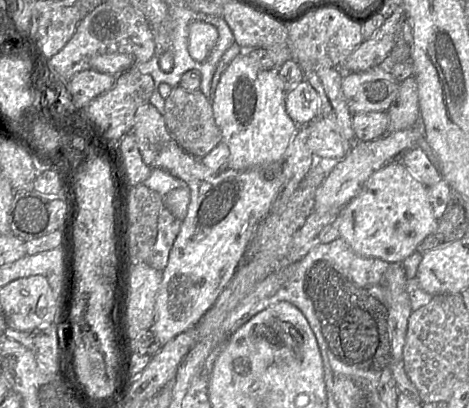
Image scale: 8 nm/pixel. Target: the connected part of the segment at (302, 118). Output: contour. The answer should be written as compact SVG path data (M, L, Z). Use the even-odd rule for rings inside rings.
M306 80L285 96L286 112L298 126L307 125L319 117L319 102L317 91Z

